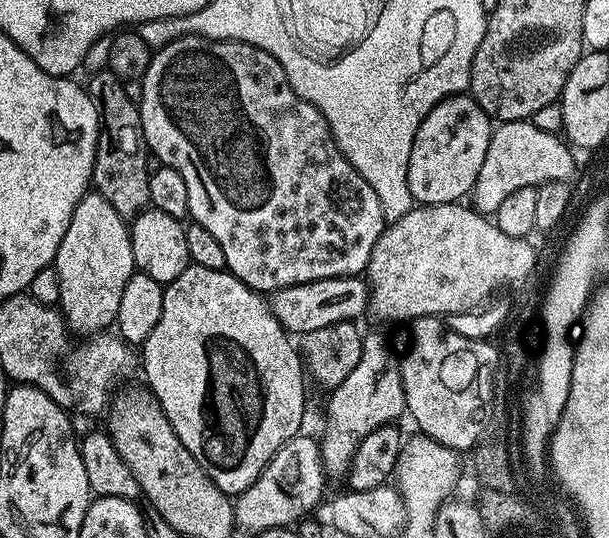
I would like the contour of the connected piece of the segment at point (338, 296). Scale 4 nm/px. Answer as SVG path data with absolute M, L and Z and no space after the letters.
M362 276L330 277L320 281L310 281L304 285L290 285L270 294L269 304L275 317L291 335L302 335L317 331L321 327L336 325L338 321L359 319L363 309L369 305L369 285Z

